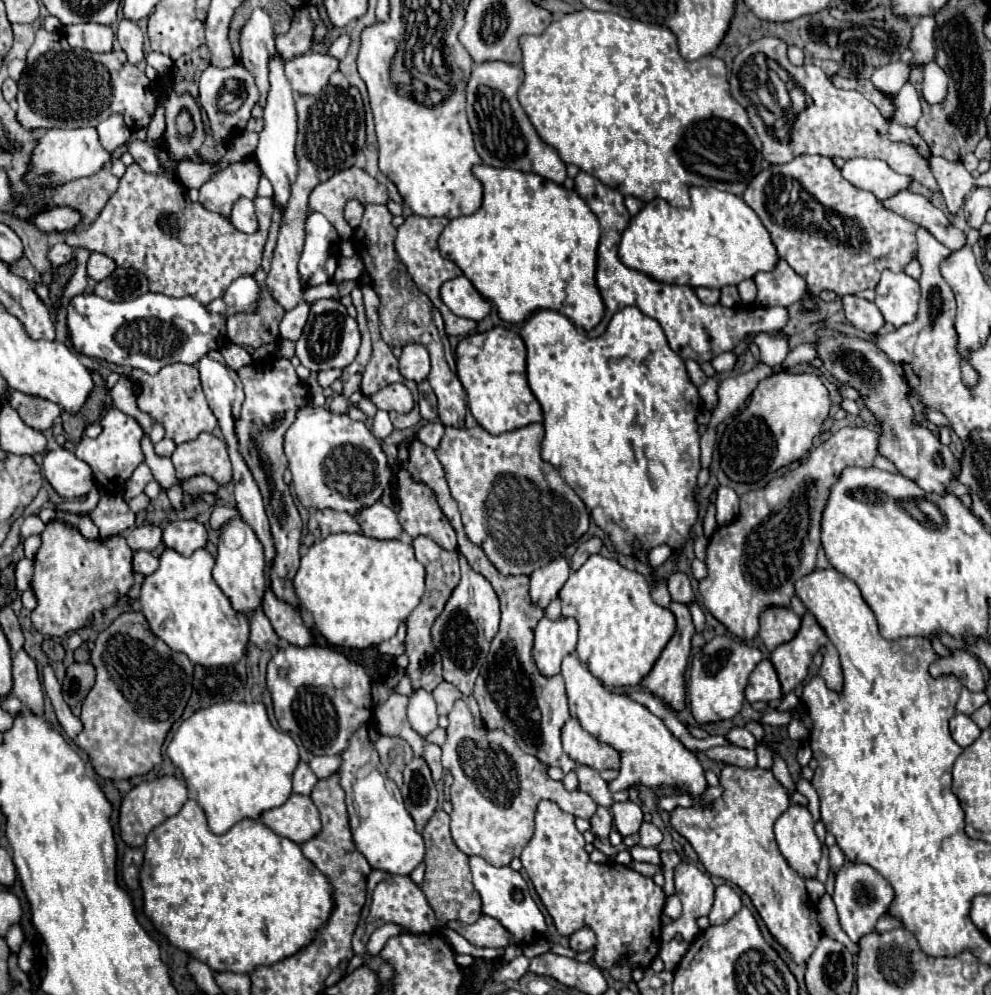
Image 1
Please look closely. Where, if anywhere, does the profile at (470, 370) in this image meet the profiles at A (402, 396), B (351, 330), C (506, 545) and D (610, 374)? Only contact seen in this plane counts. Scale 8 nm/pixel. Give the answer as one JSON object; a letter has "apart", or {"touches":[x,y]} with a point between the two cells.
{"A":"apart","B":"apart","C":{"touches":[507,431]},"D":{"touches":[527,379]}}

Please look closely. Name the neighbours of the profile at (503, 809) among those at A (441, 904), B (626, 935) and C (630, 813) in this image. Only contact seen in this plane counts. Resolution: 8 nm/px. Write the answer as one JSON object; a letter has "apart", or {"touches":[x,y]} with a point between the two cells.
{"A":{"touches":[452,838]},"B":{"touches":[533,830]},"C":"apart"}

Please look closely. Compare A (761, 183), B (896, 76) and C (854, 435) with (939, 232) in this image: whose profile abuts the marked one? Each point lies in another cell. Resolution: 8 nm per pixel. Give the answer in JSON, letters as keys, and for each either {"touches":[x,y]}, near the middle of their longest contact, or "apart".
{"A":{"touches":[898,214]},"B":"apart","C":"apart"}

